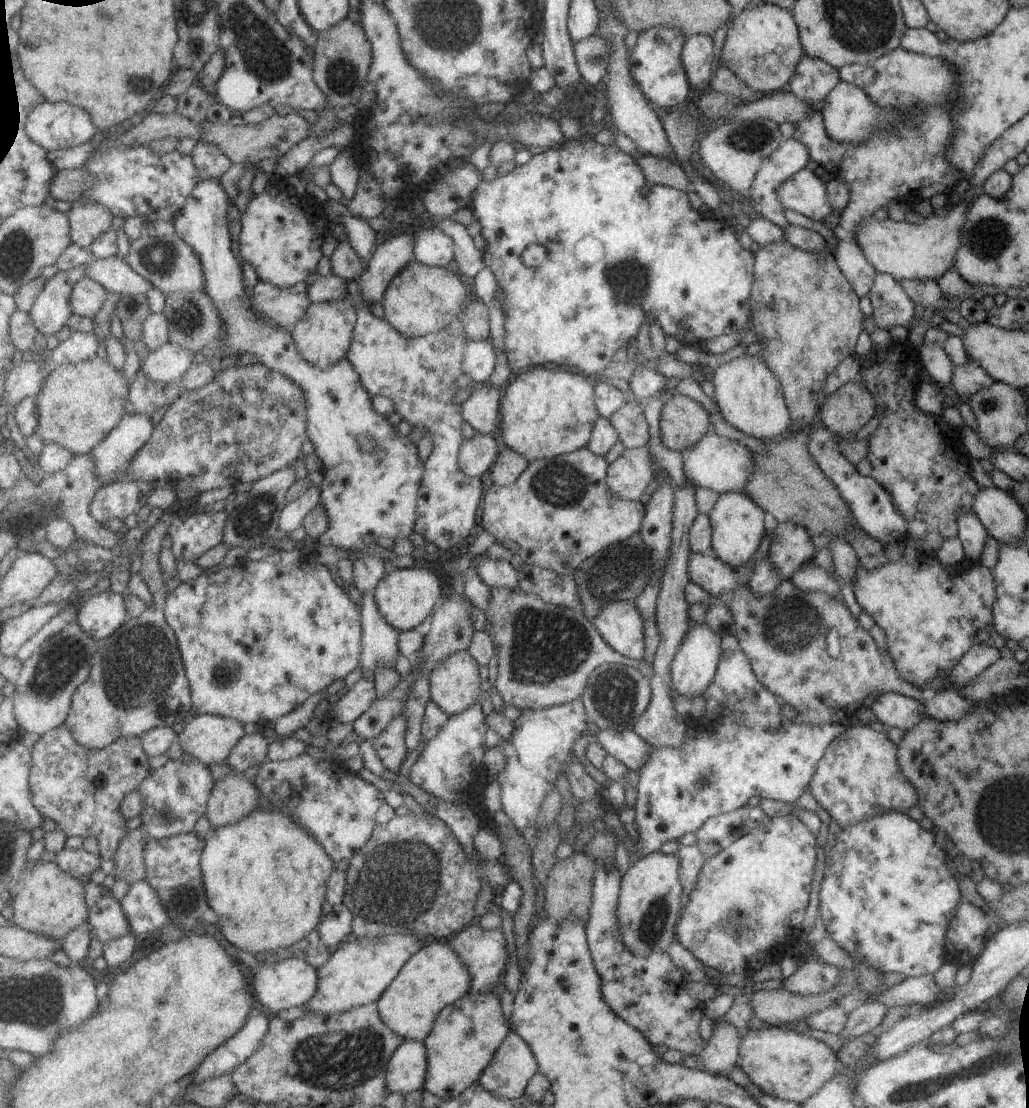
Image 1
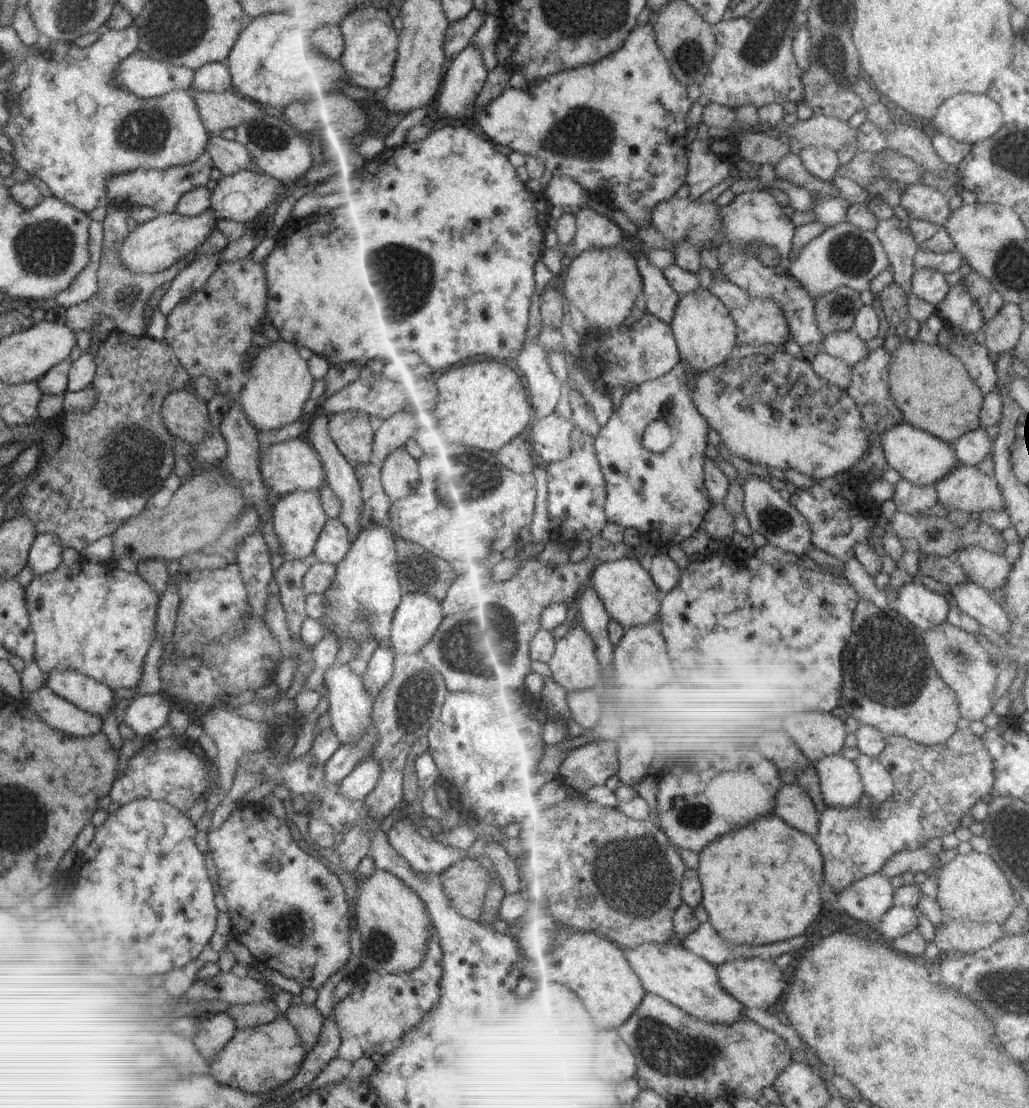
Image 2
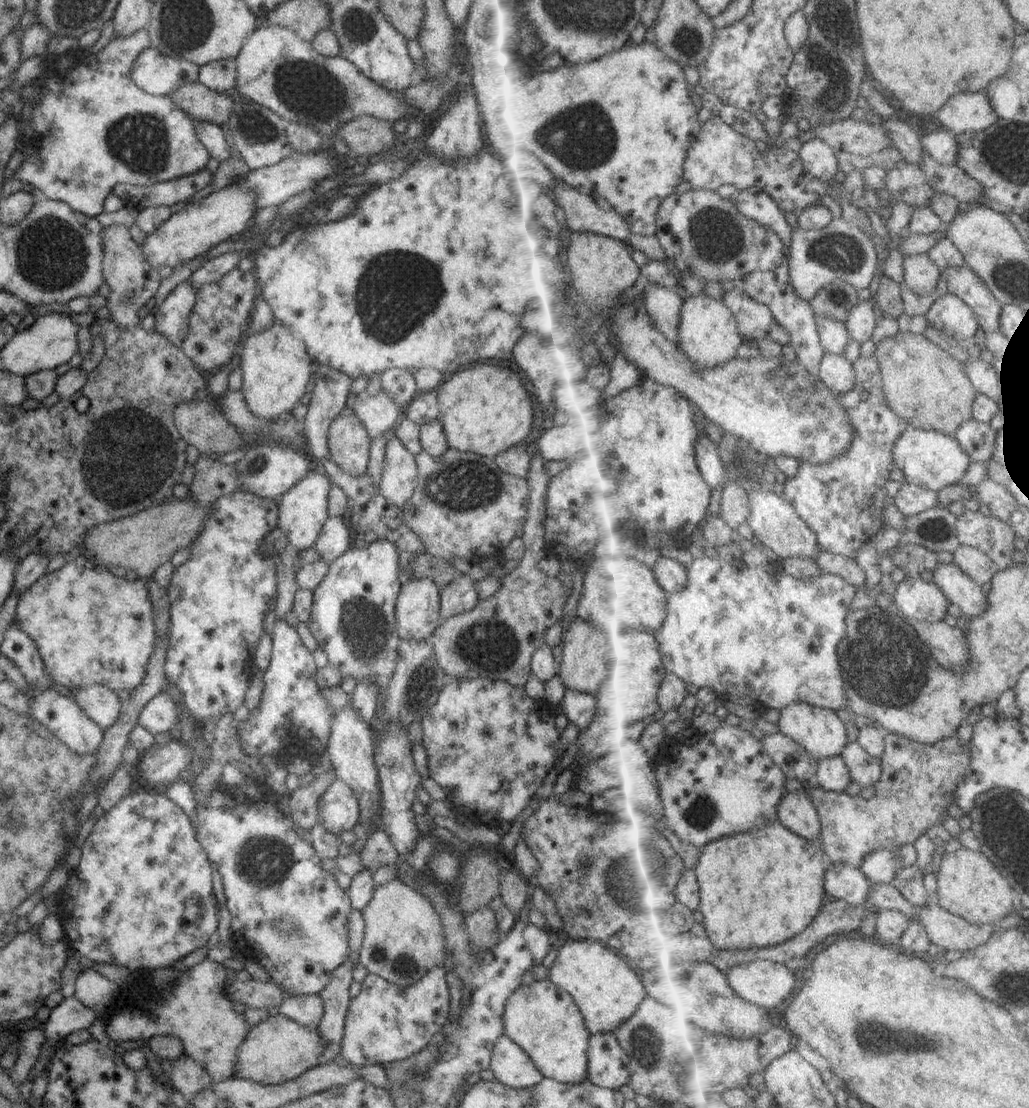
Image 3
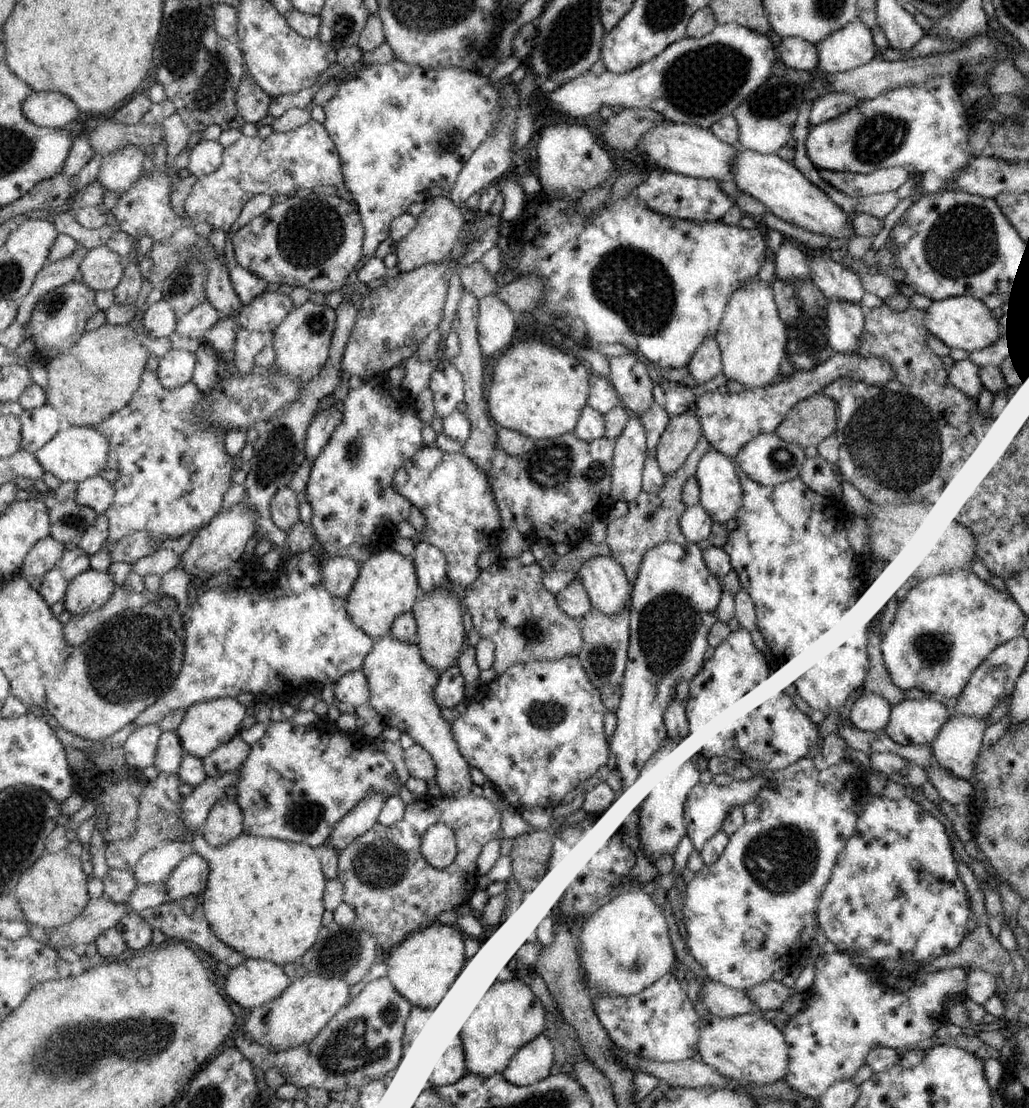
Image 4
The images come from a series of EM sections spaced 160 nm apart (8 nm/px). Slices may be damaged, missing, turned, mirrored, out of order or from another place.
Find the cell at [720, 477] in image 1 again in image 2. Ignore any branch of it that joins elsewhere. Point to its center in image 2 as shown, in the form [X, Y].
[294, 466]

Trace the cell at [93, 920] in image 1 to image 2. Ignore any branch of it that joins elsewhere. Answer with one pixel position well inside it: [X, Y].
[900, 920]

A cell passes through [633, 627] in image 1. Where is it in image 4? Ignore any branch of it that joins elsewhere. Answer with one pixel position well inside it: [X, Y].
[607, 589]

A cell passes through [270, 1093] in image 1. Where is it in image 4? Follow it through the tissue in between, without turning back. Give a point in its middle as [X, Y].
[364, 1040]

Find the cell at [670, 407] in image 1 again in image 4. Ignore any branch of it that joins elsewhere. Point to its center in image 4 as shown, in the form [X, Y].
[681, 433]

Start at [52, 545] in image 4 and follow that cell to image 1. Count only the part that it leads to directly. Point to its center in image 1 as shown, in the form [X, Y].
[30, 574]

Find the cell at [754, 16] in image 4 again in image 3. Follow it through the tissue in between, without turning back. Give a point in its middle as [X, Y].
[306, 15]

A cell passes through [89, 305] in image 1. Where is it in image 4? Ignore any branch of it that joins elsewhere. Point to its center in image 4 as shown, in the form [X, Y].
[101, 269]

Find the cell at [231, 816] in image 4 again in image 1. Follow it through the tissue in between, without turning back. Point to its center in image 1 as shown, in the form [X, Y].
[234, 797]

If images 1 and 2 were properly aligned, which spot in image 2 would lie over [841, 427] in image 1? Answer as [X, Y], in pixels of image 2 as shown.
[188, 432]

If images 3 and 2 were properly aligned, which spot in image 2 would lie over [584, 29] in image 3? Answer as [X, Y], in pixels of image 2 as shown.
[584, 30]

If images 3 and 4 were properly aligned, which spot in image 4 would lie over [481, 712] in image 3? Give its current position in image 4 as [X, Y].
[545, 703]

